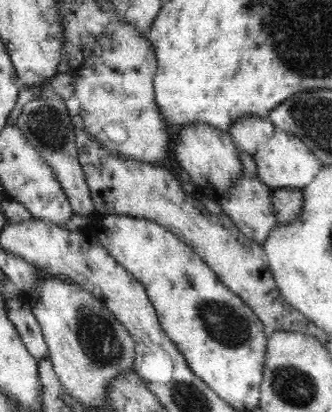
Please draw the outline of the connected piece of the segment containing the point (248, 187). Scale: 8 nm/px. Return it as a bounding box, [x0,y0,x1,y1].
[217,174,280,244]

